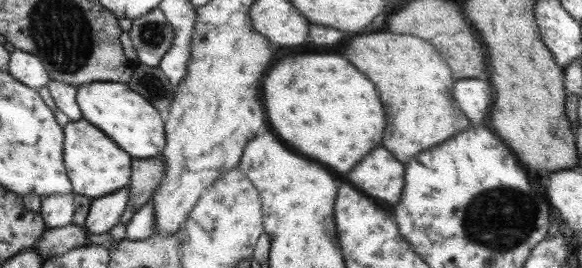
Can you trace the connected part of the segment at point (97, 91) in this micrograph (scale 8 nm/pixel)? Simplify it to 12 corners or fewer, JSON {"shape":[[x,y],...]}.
{"shape":[[126,83],[76,87],[82,119],[132,159],[160,156],[165,122]]}

